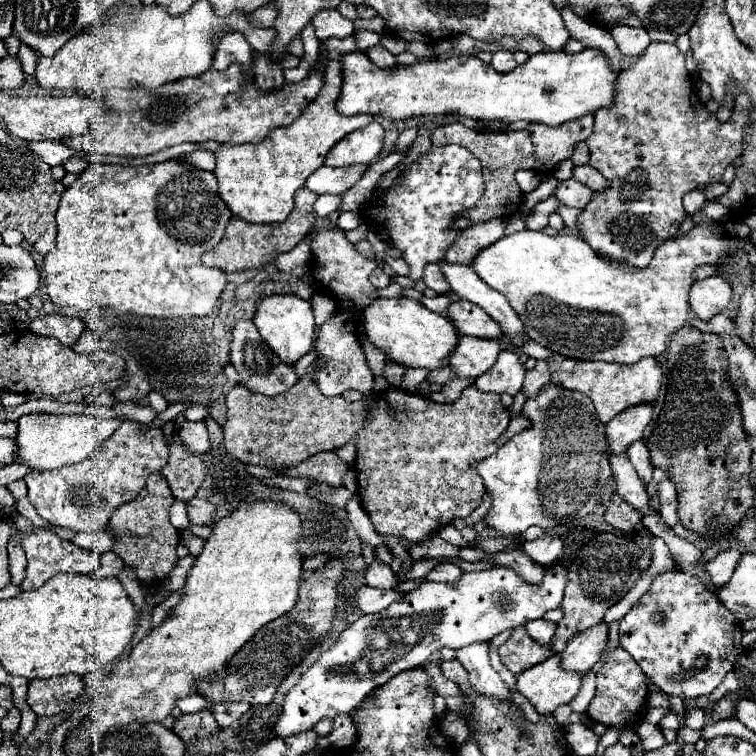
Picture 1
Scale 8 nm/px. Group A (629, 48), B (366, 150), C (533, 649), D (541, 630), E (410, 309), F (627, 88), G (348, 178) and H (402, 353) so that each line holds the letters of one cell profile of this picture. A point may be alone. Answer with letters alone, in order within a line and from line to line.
A
B
C
D
E H
F
G

